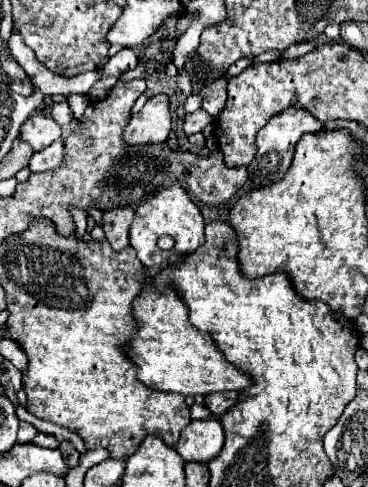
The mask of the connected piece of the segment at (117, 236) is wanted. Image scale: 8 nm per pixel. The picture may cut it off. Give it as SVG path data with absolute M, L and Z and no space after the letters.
M117 207L103 213L103 231L115 251L123 251L129 245L129 227L133 215L133 207Z

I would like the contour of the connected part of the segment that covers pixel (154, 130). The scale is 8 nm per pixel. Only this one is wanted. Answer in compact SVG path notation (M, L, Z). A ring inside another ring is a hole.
M165 95L151 97L141 113L133 115L123 129L123 141L127 145L163 143L171 131L171 115Z

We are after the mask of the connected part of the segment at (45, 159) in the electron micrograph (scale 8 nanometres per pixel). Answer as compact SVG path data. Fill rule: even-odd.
M55 141L49 147L45 147L43 151L35 153L29 161L29 169L31 172L43 172L47 169L53 169L55 165L59 165L63 159L63 141Z

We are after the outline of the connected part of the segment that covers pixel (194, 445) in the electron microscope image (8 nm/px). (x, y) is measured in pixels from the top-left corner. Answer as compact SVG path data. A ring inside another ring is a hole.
M209 417L209 419L191 421L181 431L181 437L175 449L185 461L207 463L209 459L219 455L223 441L225 441L225 435L223 435L221 423L215 417Z

